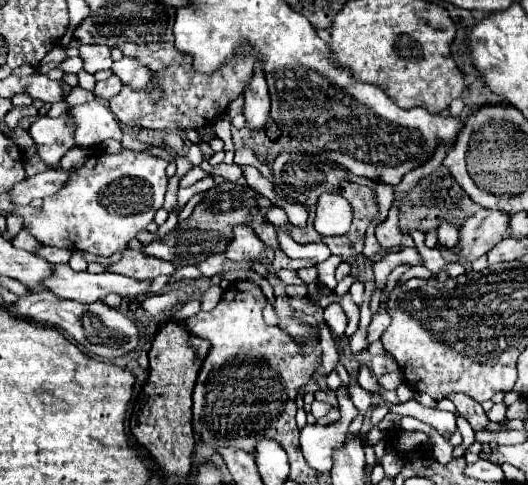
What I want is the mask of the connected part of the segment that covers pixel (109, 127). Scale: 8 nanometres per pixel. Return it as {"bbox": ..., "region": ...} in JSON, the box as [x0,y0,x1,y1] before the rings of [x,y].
{"bbox":[71,100,123,146],"region":[[[99,100],[81,104],[71,110],[75,122],[75,140],[79,146],[95,146],[103,140],[121,140],[123,132],[115,122],[115,116]]]}

